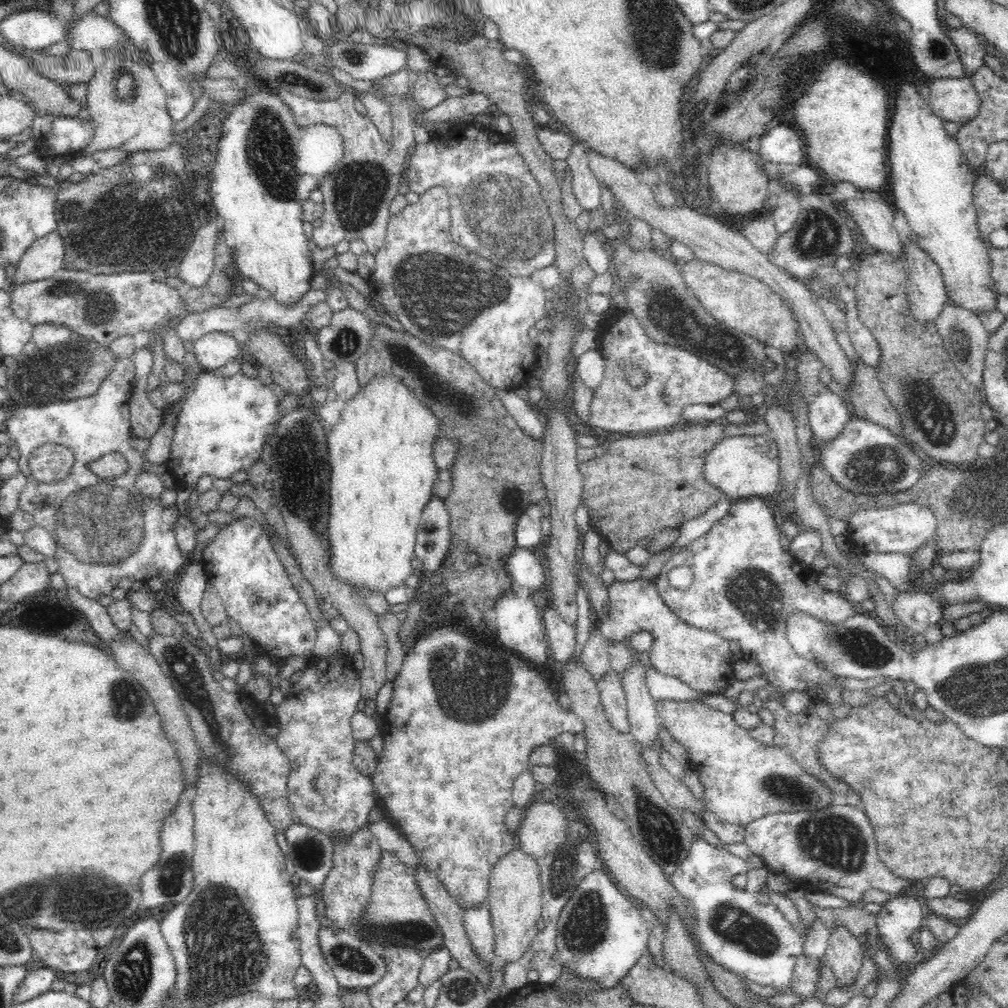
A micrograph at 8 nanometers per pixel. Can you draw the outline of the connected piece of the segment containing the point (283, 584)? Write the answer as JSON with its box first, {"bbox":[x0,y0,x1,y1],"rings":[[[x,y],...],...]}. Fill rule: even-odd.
{"bbox":[202,517,318,660],"rings":[[[245,517],[221,526],[202,556],[209,584],[220,595],[227,615],[264,650],[266,657],[288,660],[292,656],[304,655],[314,658],[318,624],[311,619],[310,611],[301,601],[260,522],[254,517]]]}

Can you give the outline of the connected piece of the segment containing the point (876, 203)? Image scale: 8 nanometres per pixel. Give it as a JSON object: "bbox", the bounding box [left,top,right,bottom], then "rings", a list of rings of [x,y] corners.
{"bbox":[839,198,905,258],"rings":[[[866,198],[848,199],[839,204],[857,224],[868,246],[905,258],[903,242],[894,227],[895,206],[888,205],[884,200]]]}

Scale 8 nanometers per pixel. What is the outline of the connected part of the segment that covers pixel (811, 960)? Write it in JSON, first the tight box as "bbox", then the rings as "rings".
{"bbox":[791,954,821,997],"rings":[[[800,954],[792,975],[791,991],[798,997],[813,997],[820,980],[821,962],[819,958]]]}

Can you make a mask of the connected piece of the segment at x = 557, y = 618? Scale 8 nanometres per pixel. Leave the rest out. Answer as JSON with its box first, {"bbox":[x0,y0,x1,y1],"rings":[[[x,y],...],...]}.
{"bbox":[541,605,576,662],"rings":[[[550,605],[541,614],[549,655],[556,662],[567,662],[574,653],[576,625],[566,622],[560,613]]]}

